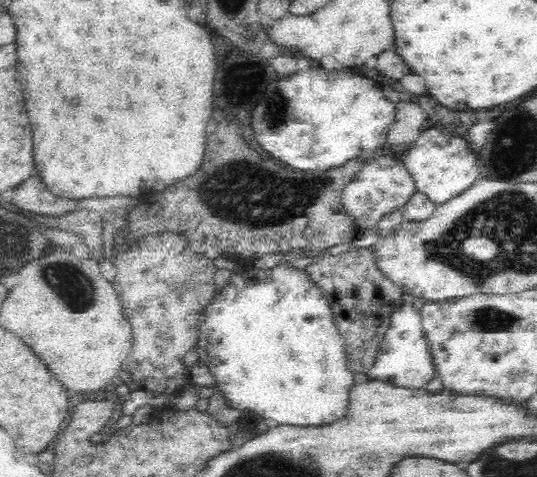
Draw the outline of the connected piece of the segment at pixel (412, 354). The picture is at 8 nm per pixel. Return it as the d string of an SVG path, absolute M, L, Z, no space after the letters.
M402 305L398 311L390 315L390 325L384 334L384 339L378 345L376 360L366 373L369 379L390 383L404 389L422 389L434 379L436 371L420 328L418 309L414 309L412 305Z

